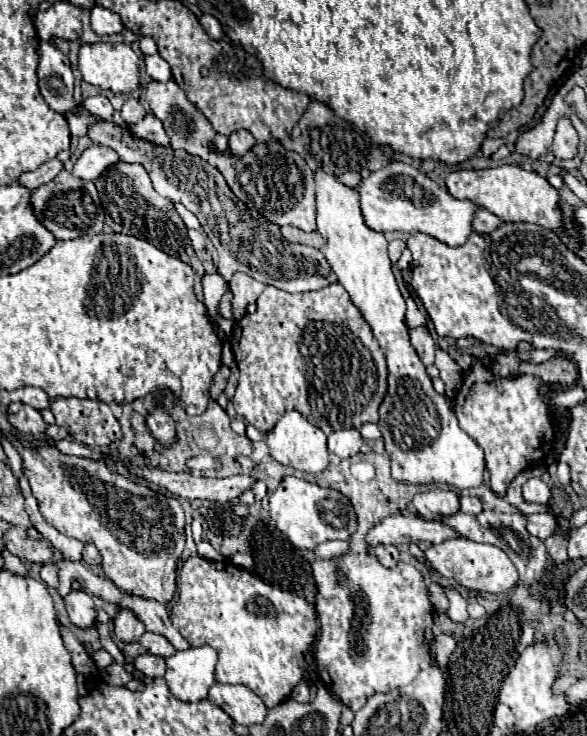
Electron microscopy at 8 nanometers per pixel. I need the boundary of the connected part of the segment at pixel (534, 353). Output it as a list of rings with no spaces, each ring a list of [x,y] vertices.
[[[531,349],[529,351],[519,353],[518,356],[529,363],[540,364],[546,362],[550,357],[553,357],[556,354],[557,351],[553,349]]]

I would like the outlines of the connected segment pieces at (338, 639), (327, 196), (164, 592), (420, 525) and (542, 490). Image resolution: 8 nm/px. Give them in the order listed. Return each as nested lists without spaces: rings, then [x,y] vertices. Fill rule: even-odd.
[[[346,553],[342,557],[334,557],[330,561],[316,559],[312,563],[312,573],[316,579],[318,595],[316,595],[316,613],[320,619],[320,637],[316,641],[316,663],[318,669],[324,673],[324,679],[328,683],[328,689],[352,711],[362,709],[362,705],[378,691],[392,691],[398,687],[408,685],[414,681],[414,677],[432,663],[430,655],[430,641],[432,641],[432,603],[428,601],[428,587],[424,583],[422,573],[404,561],[400,561],[396,567],[388,569],[380,565],[380,561],[374,557],[374,553]],[[360,591],[368,621],[362,625],[360,633],[364,637],[366,651],[364,655],[354,655],[350,645],[350,617],[354,617],[354,593]]]
[[[322,169],[316,171],[314,181],[318,233],[326,241],[324,255],[338,275],[338,283],[348,291],[354,305],[360,307],[362,315],[370,323],[374,337],[388,359],[390,385],[386,401],[382,401],[378,427],[390,453],[392,477],[402,483],[446,483],[456,485],[458,489],[482,485],[482,447],[458,427],[458,419],[448,407],[448,401],[436,391],[432,393],[432,381],[426,375],[426,367],[410,345],[408,327],[404,323],[406,303],[392,275],[384,233],[366,225],[360,209],[360,195],[354,187],[340,183],[336,175],[326,175]]]
[[[16,437],[10,439],[22,455],[32,495],[40,501],[38,505],[44,519],[66,537],[74,537],[82,543],[94,543],[100,549],[102,569],[106,577],[112,579],[122,591],[168,605],[176,591],[176,565],[184,549],[184,511],[180,503],[174,497],[154,493],[152,489],[110,471],[104,463],[64,455],[54,447],[24,449],[18,445]]]
[[[394,515],[386,517],[380,523],[376,523],[366,535],[364,541],[370,549],[390,543],[390,545],[400,545],[400,543],[442,543],[446,539],[458,537],[450,527],[438,523],[438,521],[422,521],[420,517],[404,517],[404,515]]]
[[[534,477],[522,485],[522,495],[528,503],[542,503],[542,505],[546,505],[552,497],[550,487],[542,479],[534,479]]]

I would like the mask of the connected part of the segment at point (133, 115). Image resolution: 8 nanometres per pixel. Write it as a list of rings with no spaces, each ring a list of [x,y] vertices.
[[[128,97],[126,103],[124,103],[124,107],[120,109],[120,115],[122,115],[122,119],[124,119],[126,123],[138,123],[138,121],[144,119],[146,109],[144,109],[134,97]]]

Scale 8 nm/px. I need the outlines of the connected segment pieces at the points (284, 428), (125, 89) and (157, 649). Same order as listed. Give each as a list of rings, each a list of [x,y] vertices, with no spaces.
[[[290,411],[286,413],[276,427],[272,429],[272,433],[266,437],[266,443],[270,447],[270,455],[286,465],[286,467],[294,467],[296,471],[304,471],[304,473],[322,473],[328,467],[328,449],[326,449],[326,435],[314,427],[312,423],[308,423],[298,411]]]
[[[96,43],[96,45],[84,45],[78,55],[78,69],[82,73],[82,79],[90,85],[96,85],[100,89],[108,89],[112,93],[128,95],[134,93],[140,87],[140,59],[134,53],[134,49],[126,43]]]
[[[146,631],[138,643],[124,647],[124,653],[132,659],[142,651],[148,651],[148,653],[154,653],[160,657],[170,657],[176,653],[176,649],[172,647],[172,643],[166,637],[162,637],[158,633],[150,633],[150,631]]]

